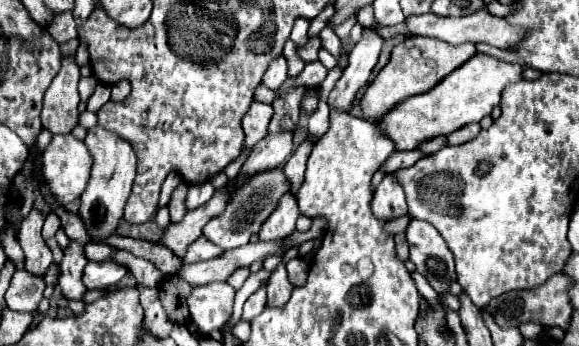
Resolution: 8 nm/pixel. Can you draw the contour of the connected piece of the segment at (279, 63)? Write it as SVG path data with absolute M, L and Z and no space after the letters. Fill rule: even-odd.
M278 57L270 63L268 71L264 73L262 77L262 85L266 85L268 89L272 91L278 91L280 85L286 81L286 71L288 71L288 65L286 65L286 59L284 57Z

